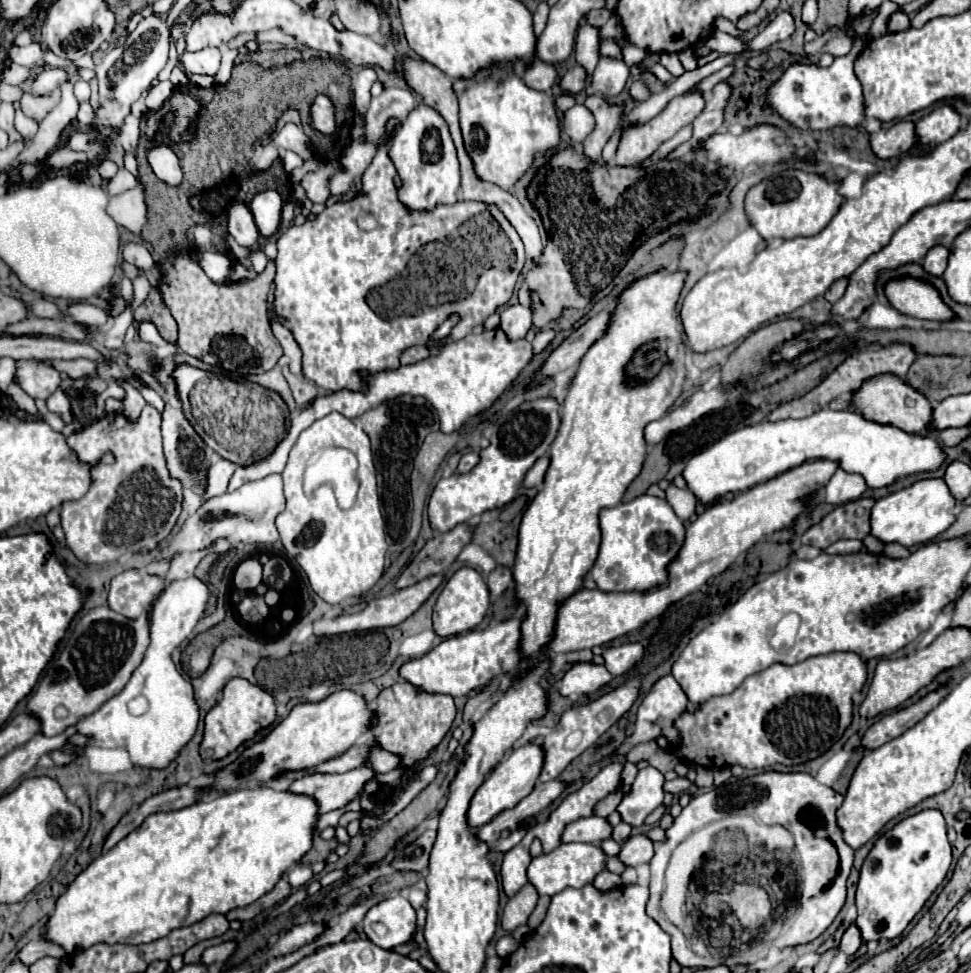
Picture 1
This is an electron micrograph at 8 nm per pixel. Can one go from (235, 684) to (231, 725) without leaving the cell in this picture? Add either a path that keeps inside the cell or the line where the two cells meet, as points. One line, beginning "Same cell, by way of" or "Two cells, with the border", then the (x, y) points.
Same cell, by way of (234, 705)

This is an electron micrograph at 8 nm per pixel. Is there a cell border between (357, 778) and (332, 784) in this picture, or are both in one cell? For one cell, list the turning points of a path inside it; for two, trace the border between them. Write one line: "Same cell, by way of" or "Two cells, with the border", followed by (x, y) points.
Same cell, by way of (336, 788)

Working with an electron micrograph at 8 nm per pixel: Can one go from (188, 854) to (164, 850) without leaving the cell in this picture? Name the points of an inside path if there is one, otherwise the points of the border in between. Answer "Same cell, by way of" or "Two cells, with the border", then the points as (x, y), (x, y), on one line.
Same cell, by way of (175, 857), (167, 846)

